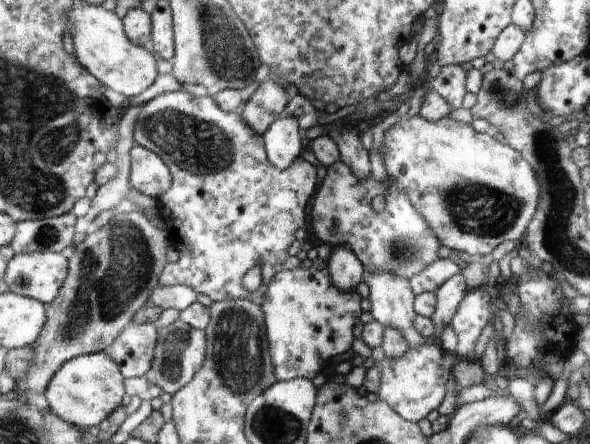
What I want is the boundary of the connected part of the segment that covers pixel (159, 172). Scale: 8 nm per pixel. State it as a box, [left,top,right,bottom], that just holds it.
[130,144,172,199]

